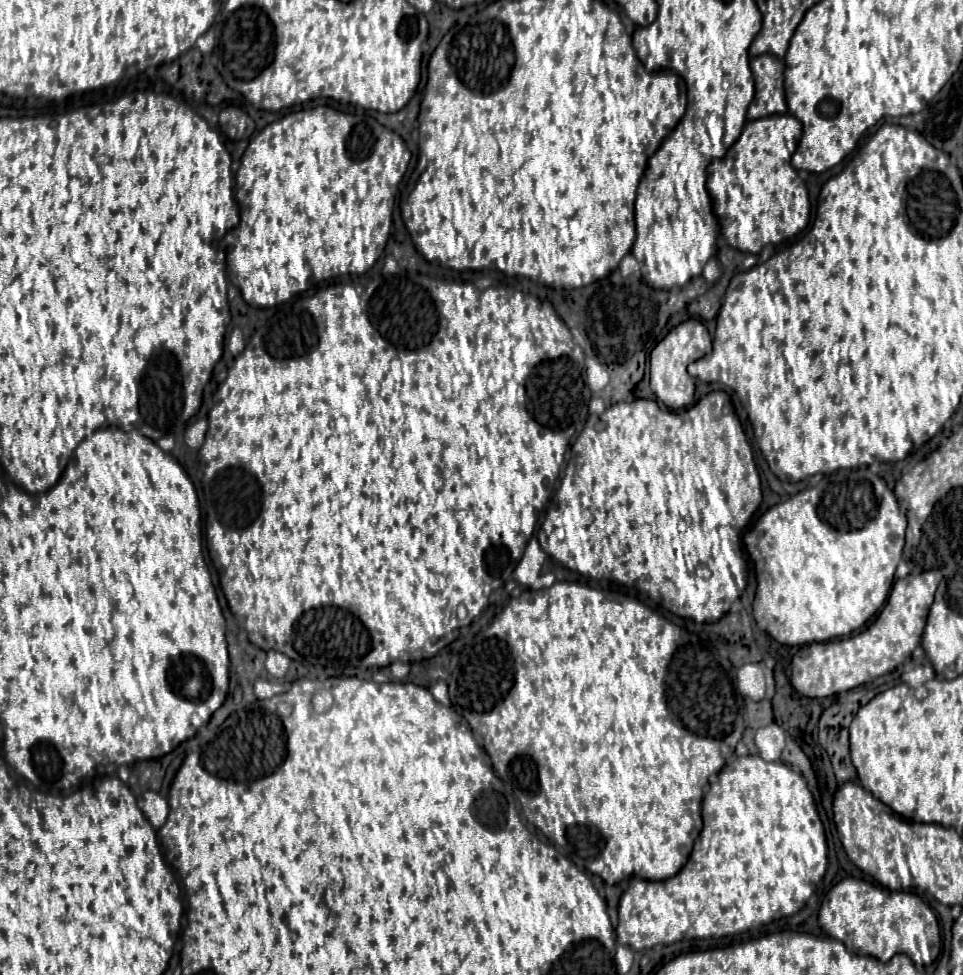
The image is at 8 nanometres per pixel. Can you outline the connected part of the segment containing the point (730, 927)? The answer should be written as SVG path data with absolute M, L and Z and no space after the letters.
M752 754L734 758L734 762L728 762L724 766L724 770L720 770L716 782L710 784L710 790L706 792L706 796L702 800L702 820L704 820L704 828L694 842L692 854L690 854L686 866L676 876L662 880L662 882L648 882L642 878L630 880L626 892L620 898L620 906L618 906L618 926L616 926L616 942L618 944L630 946L634 950L642 950L642 948L648 948L654 944L670 944L670 942L678 942L684 938L722 938L722 936L746 932L750 928L768 924L782 916L796 914L806 904L806 900L812 896L812 892L814 892L812 886L816 886L826 872L826 836L824 836L824 828L822 828L822 822L816 812L812 794L804 782L804 778L798 772L792 772L786 764L764 762L760 756L752 756Z

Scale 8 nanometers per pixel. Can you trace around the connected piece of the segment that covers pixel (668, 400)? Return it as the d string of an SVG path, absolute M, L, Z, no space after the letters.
M696 318L680 322L656 344L656 348L650 352L650 388L664 406L668 406L670 410L682 410L692 404L694 378L686 372L686 368L690 362L702 358L710 350L712 350L712 338L706 326Z

